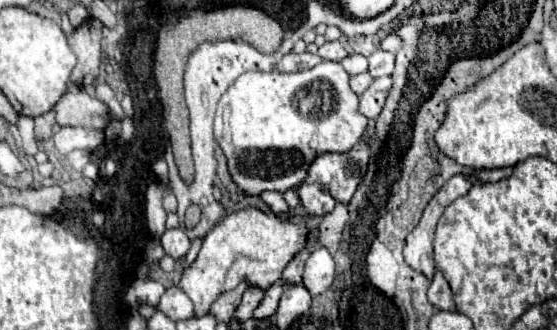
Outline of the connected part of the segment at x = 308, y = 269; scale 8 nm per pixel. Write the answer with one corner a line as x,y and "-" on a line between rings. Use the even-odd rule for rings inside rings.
319,246
305,262
305,274
303,274
303,284
309,288
313,296
325,292
335,278
335,262
327,248

